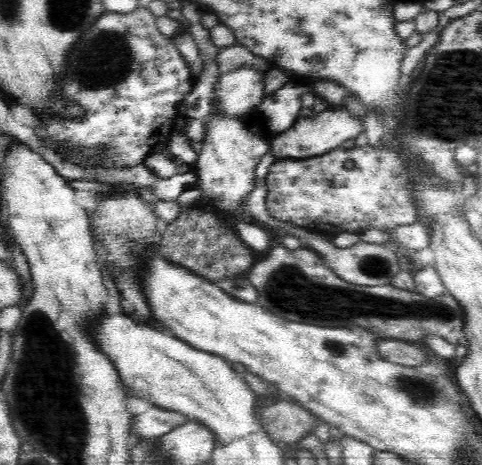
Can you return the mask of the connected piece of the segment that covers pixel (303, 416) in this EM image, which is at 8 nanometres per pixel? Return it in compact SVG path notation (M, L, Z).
M286 400L262 408L259 415L264 431L275 443L294 444L304 436L314 434L320 422L301 405Z

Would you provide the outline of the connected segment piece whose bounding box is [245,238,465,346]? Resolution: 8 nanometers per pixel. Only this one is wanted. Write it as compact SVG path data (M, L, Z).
M271 238L268 256L257 261L245 276L258 291L256 303L286 320L302 320L302 323L320 327L362 327L376 333L378 340L422 343L423 337L434 334L454 346L463 343L465 312L450 293L430 298L391 284L362 286L349 283L338 277L312 248L289 250L280 240Z

